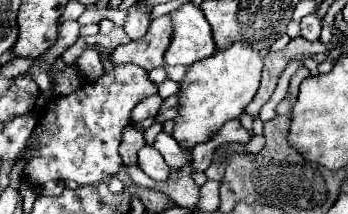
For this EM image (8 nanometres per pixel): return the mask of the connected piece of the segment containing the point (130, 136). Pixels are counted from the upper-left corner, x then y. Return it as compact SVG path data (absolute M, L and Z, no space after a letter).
M129 124L123 132L123 142L121 142L121 148L119 148L119 154L123 156L123 164L125 166L137 164L137 152L143 146L145 146L143 130L137 130L137 128L133 128L133 124Z

